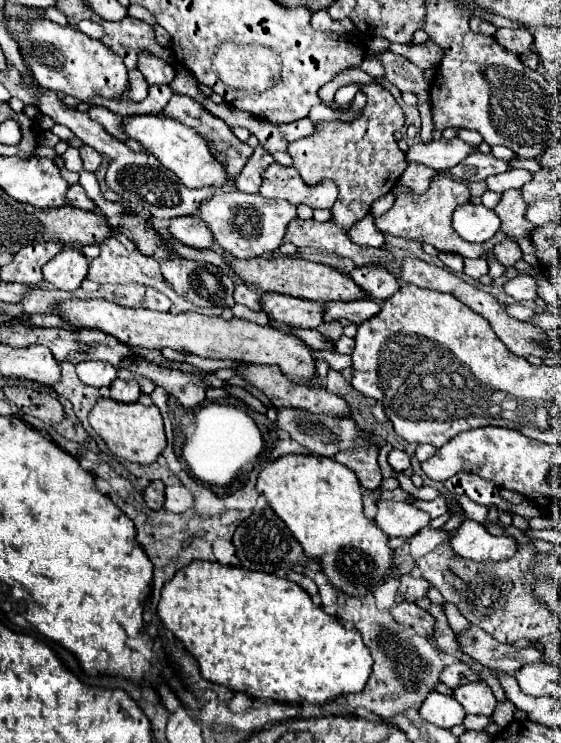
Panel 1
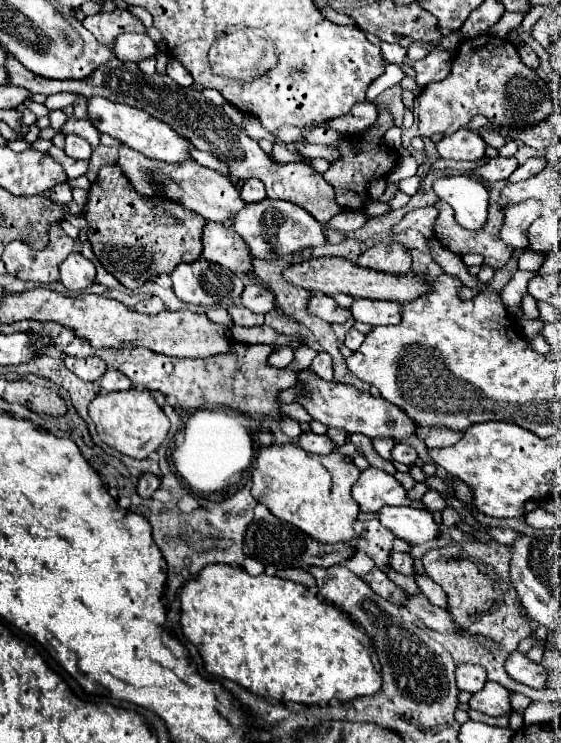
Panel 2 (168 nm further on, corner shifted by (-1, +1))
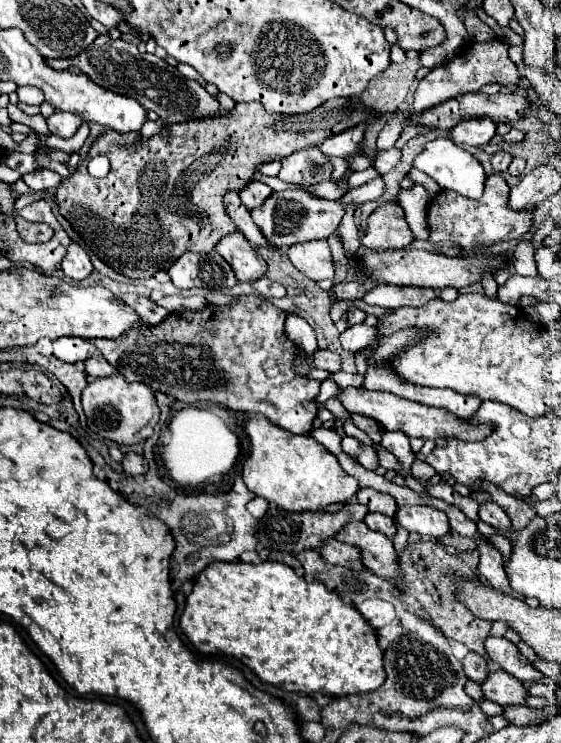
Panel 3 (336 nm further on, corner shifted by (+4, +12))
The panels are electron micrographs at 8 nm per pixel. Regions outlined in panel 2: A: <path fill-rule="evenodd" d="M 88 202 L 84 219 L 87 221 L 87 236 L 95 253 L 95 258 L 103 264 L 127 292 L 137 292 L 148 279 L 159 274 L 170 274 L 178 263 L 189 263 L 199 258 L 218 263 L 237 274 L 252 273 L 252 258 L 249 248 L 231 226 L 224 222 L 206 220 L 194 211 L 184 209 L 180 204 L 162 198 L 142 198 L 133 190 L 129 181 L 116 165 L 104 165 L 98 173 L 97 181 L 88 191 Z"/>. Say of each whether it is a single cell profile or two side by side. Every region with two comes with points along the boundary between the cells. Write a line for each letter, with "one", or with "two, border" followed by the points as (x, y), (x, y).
A: two, border (206, 220), (201, 226), (201, 257)

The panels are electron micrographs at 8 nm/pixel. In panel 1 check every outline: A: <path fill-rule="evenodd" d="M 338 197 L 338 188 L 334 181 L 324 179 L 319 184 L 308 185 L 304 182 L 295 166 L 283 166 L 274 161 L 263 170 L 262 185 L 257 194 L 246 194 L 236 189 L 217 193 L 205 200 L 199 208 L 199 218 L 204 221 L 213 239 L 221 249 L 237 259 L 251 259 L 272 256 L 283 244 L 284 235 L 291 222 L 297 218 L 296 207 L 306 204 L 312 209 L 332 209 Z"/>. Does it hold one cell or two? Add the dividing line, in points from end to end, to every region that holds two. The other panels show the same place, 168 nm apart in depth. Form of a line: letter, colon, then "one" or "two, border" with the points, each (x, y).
A: two, border (259, 193), (266, 198), (281, 198), (296, 206)

